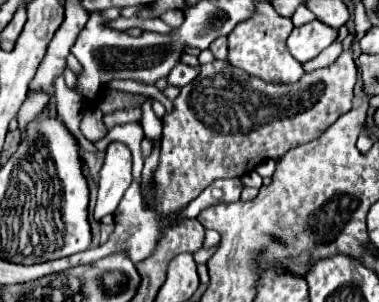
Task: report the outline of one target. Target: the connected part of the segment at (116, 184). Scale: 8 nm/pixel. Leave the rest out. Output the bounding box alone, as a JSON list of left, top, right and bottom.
[94,142,132,222]

